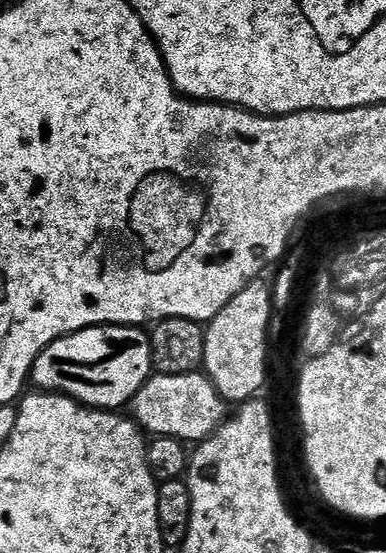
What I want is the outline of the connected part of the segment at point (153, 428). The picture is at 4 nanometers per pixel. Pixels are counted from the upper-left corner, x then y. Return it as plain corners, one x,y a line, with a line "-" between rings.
200,371
189,375
165,375
148,377
129,403
133,420
144,434
151,437
176,437
184,443
198,443
211,436
224,421
228,420
228,402
215,390
215,385

